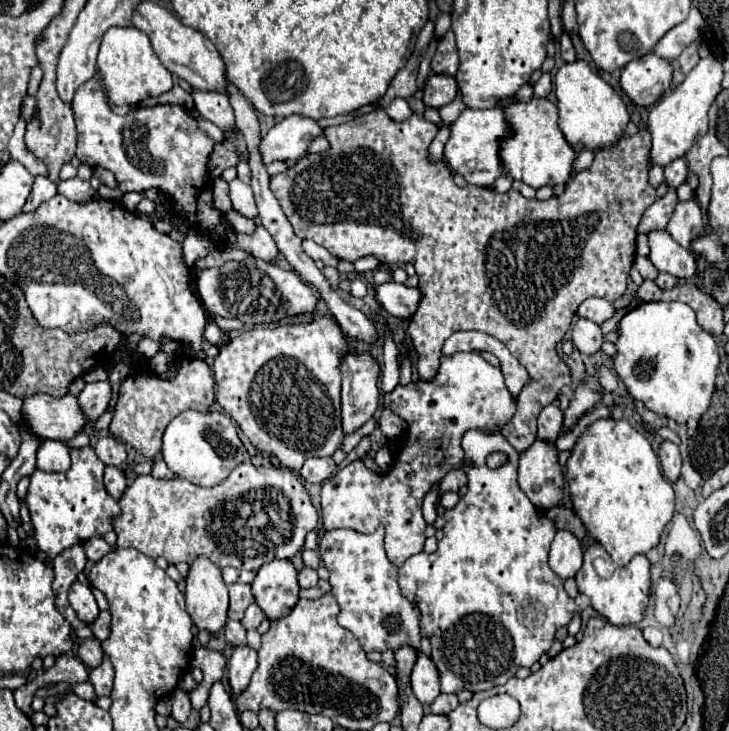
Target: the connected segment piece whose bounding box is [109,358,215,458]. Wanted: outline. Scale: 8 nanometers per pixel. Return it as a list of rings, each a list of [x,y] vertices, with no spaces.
[[[181,358],[177,360],[177,376],[171,380],[159,374],[135,372],[125,378],[119,386],[119,396],[115,402],[109,432],[113,438],[133,446],[147,458],[157,458],[161,454],[161,436],[167,424],[185,410],[207,412],[215,402],[215,380],[209,364],[201,358]]]

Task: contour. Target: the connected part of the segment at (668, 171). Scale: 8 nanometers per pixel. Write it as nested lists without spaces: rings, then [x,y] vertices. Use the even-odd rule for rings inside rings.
[[[683,158],[673,160],[669,166],[665,166],[665,182],[669,188],[679,188],[687,178],[687,164]]]

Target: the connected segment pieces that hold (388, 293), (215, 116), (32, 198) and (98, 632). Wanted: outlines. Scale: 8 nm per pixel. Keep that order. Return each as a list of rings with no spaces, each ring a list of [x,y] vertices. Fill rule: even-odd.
[[[387,282],[375,286],[375,298],[387,314],[397,318],[411,318],[421,302],[421,292],[419,288],[407,288],[405,284]]]
[[[193,90],[193,100],[195,100],[197,112],[207,120],[211,120],[213,124],[217,124],[223,132],[231,132],[237,128],[233,120],[233,108],[225,94]]]
[[[35,176],[35,182],[33,182],[33,190],[29,194],[29,200],[25,202],[23,206],[23,212],[33,212],[41,202],[53,198],[57,194],[57,184],[51,182],[49,178],[45,176]]]
[[[99,612],[97,620],[93,620],[93,624],[87,624],[87,626],[91,628],[91,632],[99,640],[107,640],[109,638],[109,622],[111,622],[111,614],[109,612]]]

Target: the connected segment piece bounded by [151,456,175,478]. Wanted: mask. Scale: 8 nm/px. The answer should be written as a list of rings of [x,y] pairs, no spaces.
[[[159,456],[157,460],[155,460],[155,464],[153,464],[153,472],[151,472],[155,478],[175,478],[175,474],[167,468],[167,464],[165,464],[165,460]]]

